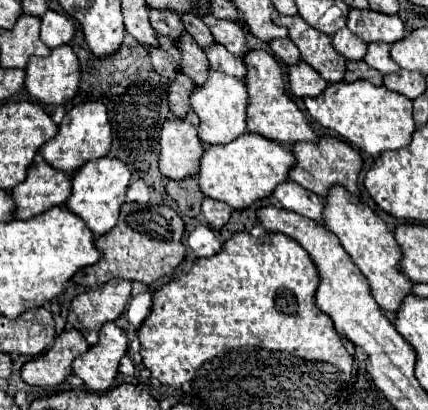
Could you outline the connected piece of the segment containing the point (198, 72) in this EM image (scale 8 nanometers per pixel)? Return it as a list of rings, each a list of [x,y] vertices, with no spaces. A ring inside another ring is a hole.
[[[183,34],[181,42],[177,42],[177,48],[181,50],[181,56],[183,56],[181,58],[181,72],[187,74],[197,86],[203,84],[203,80],[207,80],[207,72],[211,70],[203,48],[199,48],[195,44],[191,34]]]

